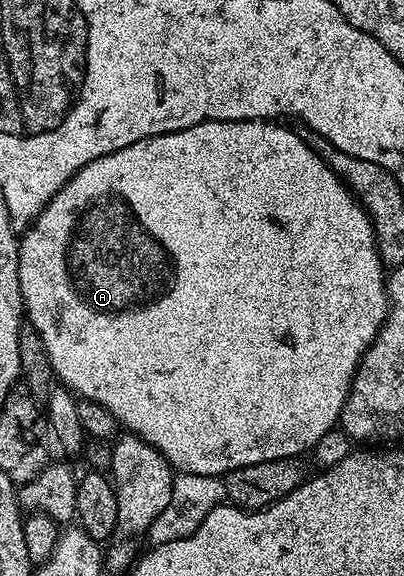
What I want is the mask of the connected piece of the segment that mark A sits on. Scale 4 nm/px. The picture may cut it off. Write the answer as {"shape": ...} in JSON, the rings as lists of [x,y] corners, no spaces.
{"shape":[[[273,120],[261,121],[205,121],[175,133],[165,133],[159,137],[146,137],[143,141],[132,143],[115,153],[104,155],[92,163],[88,163],[77,175],[66,184],[40,211],[40,215],[31,223],[30,228],[21,234],[18,243],[18,278],[22,292],[22,308],[24,317],[40,335],[48,359],[51,361],[53,376],[65,385],[71,393],[83,401],[94,401],[104,406],[123,430],[133,436],[144,439],[170,464],[171,469],[179,474],[212,476],[221,478],[240,467],[252,467],[252,463],[268,463],[279,461],[285,457],[302,457],[313,450],[317,441],[339,424],[342,407],[346,396],[350,394],[350,383],[366,350],[382,330],[388,312],[388,281],[382,271],[384,264],[378,255],[373,223],[361,202],[352,195],[347,184],[327,166],[316,151],[306,147],[294,134],[293,128],[285,129],[282,125],[274,125]]]}

